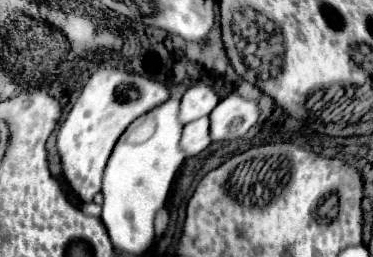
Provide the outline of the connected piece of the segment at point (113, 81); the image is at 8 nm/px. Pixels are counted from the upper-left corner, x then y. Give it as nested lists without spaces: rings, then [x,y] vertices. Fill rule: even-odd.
[[[101,68],[89,78],[79,100],[57,130],[57,148],[61,154],[63,174],[81,202],[93,202],[93,196],[101,192],[101,180],[103,170],[107,166],[107,158],[111,156],[115,142],[127,130],[127,126],[135,118],[163,104],[167,98],[167,82],[139,74],[127,74],[117,68]]]

